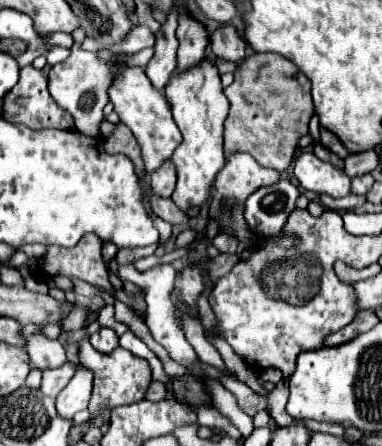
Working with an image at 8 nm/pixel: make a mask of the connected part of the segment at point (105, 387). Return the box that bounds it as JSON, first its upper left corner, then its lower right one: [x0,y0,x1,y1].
[79,339,153,419]

